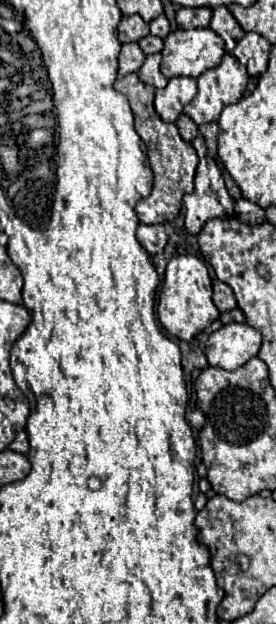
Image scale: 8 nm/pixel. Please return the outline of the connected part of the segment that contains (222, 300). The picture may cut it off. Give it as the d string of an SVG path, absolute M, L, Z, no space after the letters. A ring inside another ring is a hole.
M215 281L213 283L213 303L217 305L217 309L223 313L223 311L231 311L237 307L237 301L235 301L235 295L233 291L229 289L229 285L221 283L221 281Z

